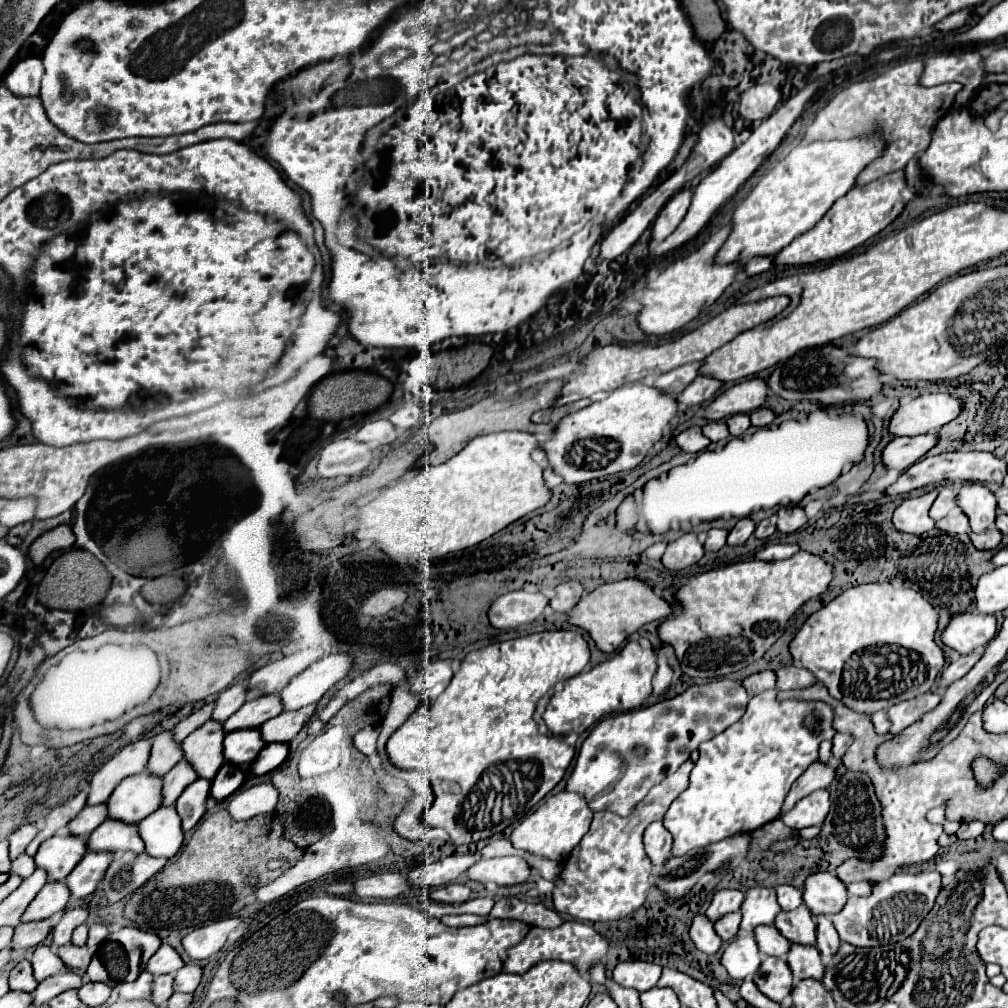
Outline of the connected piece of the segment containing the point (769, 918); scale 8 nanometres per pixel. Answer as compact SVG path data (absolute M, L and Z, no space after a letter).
M750 889L740 911L742 911L740 929L744 933L754 933L758 925L774 925L774 919L782 909L776 901L774 889Z

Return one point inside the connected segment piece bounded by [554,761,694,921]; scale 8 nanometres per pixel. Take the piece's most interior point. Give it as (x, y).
(607, 876)

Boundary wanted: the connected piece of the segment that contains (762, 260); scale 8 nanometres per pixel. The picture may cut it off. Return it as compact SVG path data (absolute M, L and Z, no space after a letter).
M766 255L766 257L754 257L748 263L744 263L744 271L748 275L758 275L762 271L768 271L774 267L774 255Z

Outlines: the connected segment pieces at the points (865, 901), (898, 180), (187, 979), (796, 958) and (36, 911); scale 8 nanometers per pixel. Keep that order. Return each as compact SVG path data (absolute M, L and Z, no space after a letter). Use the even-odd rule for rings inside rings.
M898 871L888 881L876 883L870 897L850 897L848 905L832 917L832 923L842 941L856 947L876 947L910 937L922 919L934 907L934 901L942 889L942 877L938 871L908 873Z
M904 171L888 173L876 181L866 183L864 187L852 189L852 193L840 197L836 205L820 219L820 225L812 227L808 233L800 235L792 245L782 249L776 255L776 265L808 265L824 259L836 259L850 249L862 245L866 239L874 237L882 229L886 229L906 207L906 201L902 199L902 189L906 187Z
M184 965L180 971L176 971L174 975L174 991L180 993L194 993L194 989L198 987L202 977L202 967L198 965Z
M792 945L792 953L788 953L788 965L794 973L794 979L816 979L822 981L824 965L816 947L800 947Z
M50 881L44 885L44 889L34 897L34 901L24 911L24 917L20 917L22 923L30 921L42 921L52 917L58 911L66 909L66 903L70 899L68 887L62 881Z

